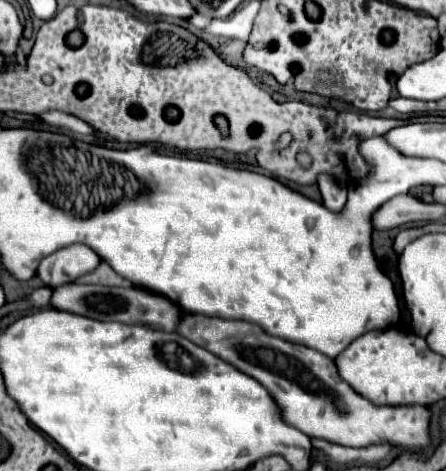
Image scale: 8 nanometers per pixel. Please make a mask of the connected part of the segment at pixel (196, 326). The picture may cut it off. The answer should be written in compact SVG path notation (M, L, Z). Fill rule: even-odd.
M181 314L177 332L237 370L257 378L275 404L281 406L279 412L283 422L299 428L311 438L325 438L357 448L371 442L389 442L409 450L429 446L429 410L425 406L373 406L341 380L341 376L337 384L335 362L313 348L275 338L247 320L223 320L203 314Z

